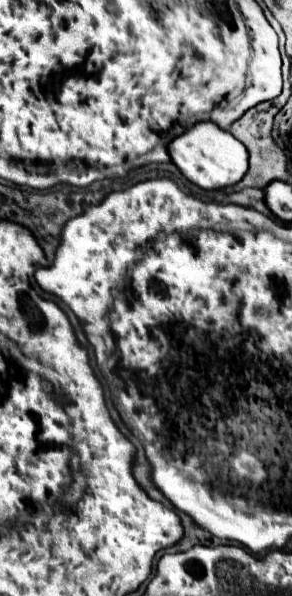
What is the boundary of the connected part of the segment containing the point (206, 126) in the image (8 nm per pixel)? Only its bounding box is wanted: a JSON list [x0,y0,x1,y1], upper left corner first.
[168,123,248,191]

